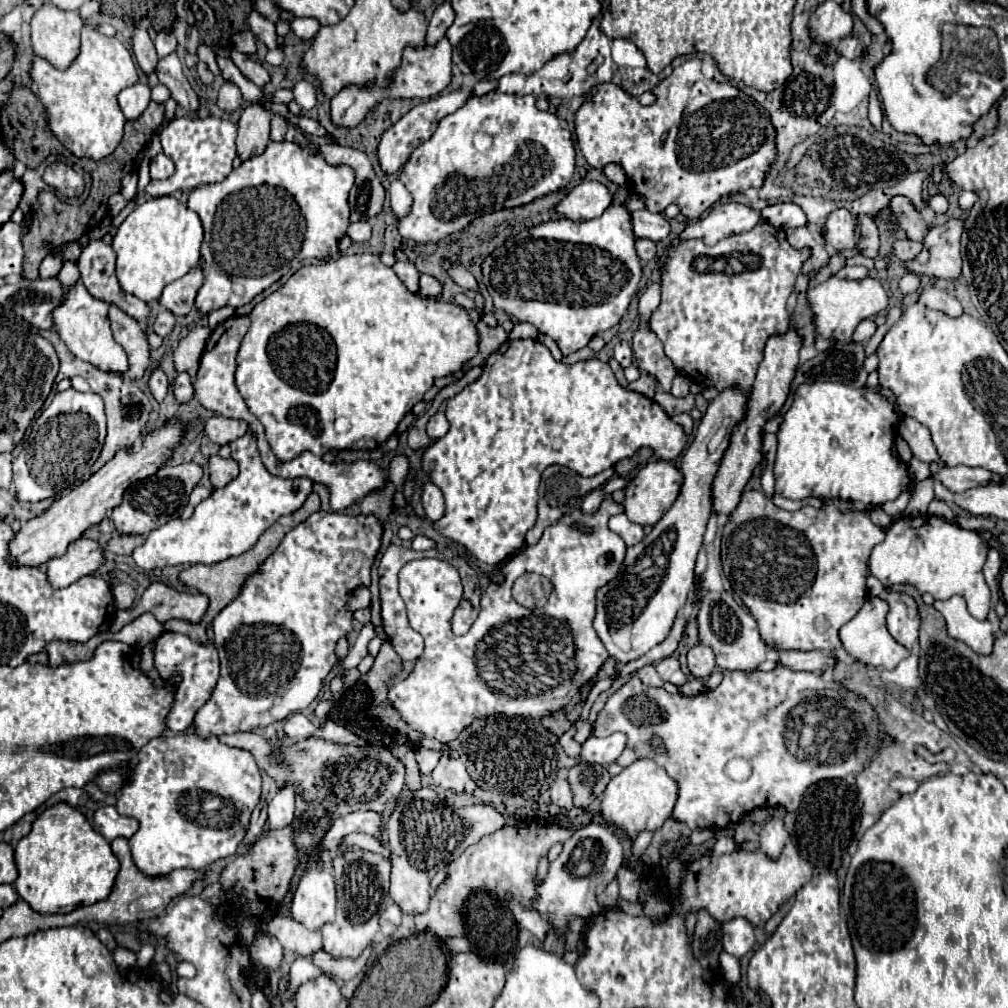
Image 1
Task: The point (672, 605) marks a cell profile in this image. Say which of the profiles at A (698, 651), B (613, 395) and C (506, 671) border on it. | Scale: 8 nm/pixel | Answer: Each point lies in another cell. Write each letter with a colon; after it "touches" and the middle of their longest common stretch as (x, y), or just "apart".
A: apart
B: touches (683, 451)
C: touches (595, 605)

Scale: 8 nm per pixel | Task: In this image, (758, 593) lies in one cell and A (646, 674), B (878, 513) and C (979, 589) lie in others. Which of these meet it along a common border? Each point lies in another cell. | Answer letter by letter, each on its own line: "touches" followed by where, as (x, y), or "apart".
A: apart
B: touches (873, 521)
C: touches (872, 550)

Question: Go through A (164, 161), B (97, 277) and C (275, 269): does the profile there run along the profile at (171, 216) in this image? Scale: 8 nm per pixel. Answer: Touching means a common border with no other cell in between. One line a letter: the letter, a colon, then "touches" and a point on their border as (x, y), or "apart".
A: apart
B: touches (120, 284)
C: touches (201, 224)

